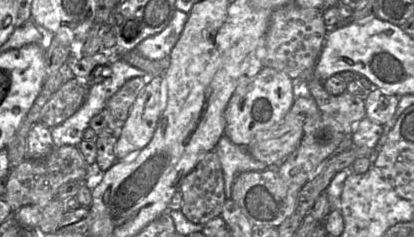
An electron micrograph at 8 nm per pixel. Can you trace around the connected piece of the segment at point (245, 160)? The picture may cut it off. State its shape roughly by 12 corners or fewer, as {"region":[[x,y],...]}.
{"region":[[223,134],[213,149],[221,163],[224,193],[239,174],[269,168],[247,147]]}

